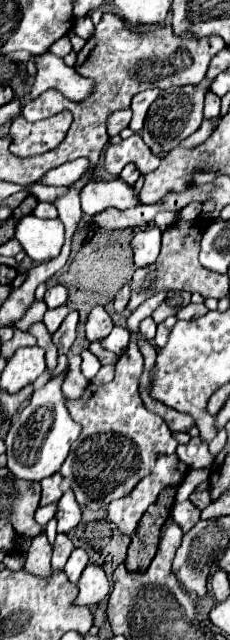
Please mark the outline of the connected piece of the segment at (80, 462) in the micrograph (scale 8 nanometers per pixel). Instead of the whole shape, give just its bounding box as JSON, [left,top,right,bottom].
[59,293,177,511]

